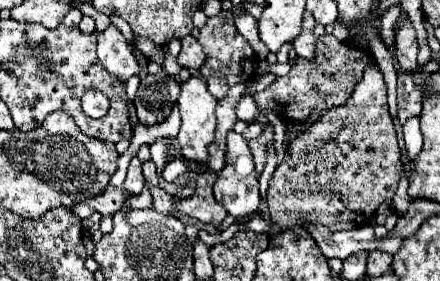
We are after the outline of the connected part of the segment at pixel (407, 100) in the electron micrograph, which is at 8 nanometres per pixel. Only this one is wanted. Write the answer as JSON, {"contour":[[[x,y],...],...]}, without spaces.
{"contour":[[[398,70],[398,122],[406,124],[408,118],[422,114],[422,88],[416,86],[414,74]]]}

